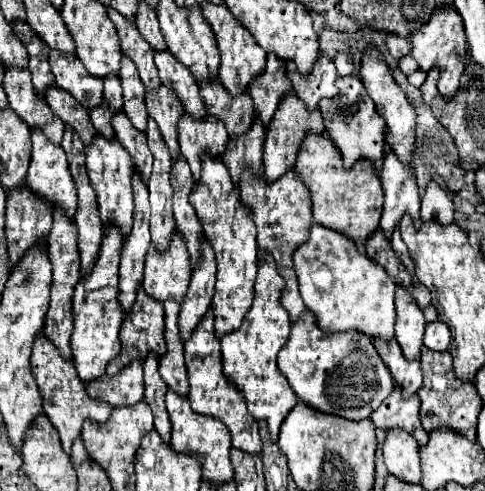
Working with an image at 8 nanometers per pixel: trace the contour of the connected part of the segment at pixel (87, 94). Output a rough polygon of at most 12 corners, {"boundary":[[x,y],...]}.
{"boundary":[[49,51],[59,87],[81,105],[103,99],[103,79],[87,75],[75,55]]}

